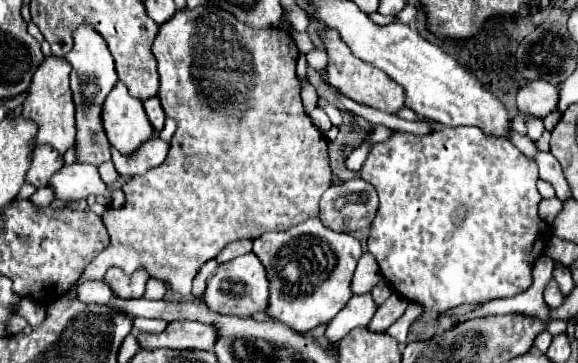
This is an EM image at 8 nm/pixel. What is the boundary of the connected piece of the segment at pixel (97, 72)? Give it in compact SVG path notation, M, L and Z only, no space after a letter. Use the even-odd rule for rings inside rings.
M80 26L74 32L74 48L66 54L66 60L72 64L70 86L76 104L76 162L100 166L112 158L112 144L106 138L106 130L102 124L102 104L118 82L114 58L98 32L90 30L90 26Z

